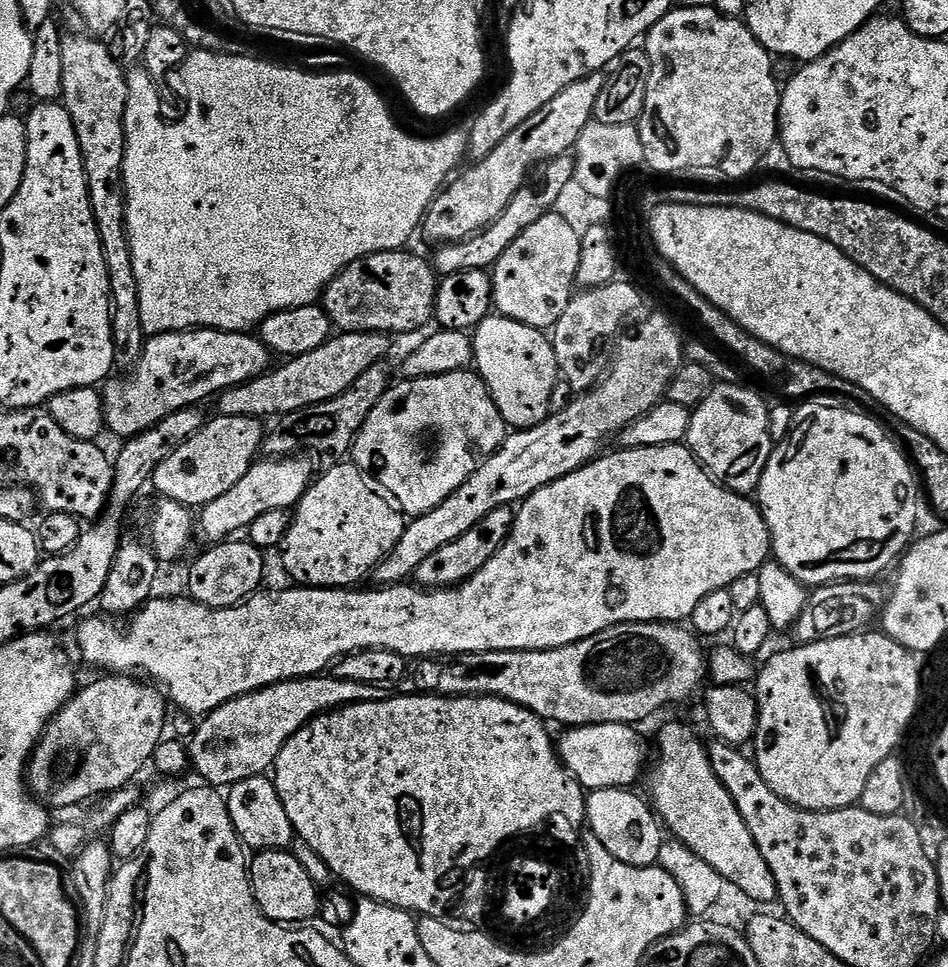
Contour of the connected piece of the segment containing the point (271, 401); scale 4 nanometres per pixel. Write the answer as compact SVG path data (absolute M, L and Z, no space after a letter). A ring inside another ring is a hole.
M340 332L318 346L318 350L285 359L258 378L219 393L214 400L215 411L221 416L254 418L264 422L267 416L279 418L322 402L330 402L330 398L338 398L338 394L350 390L350 386L354 386L354 382L358 382L358 378L362 378L370 366L387 361L388 351L392 348L388 340L391 339L382 332Z

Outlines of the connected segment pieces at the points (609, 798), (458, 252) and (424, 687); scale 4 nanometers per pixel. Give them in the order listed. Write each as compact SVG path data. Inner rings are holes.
M626 788L588 792L584 806L586 828L596 835L598 842L602 842L610 854L614 854L618 862L626 862L626 866L651 868L656 864L658 850L662 850L666 832L651 803L634 793Z
M571 155L559 156L557 160L551 161L550 168L552 168L552 177L537 192L531 186L520 188L518 194L514 194L514 198L510 198L506 210L502 210L500 217L494 223L489 224L487 228L468 236L465 240L439 245L435 249L435 271L441 277L446 277L450 274L458 274L462 270L491 269L492 265L498 262L498 258L502 258L502 254L506 254L506 250L510 250L510 246L514 242L514 238L518 238L518 234L523 234L529 226L534 226L534 222L538 222L538 218L547 216L557 207L556 203L559 202L564 187L573 183L575 162Z
M653 622L651 624L615 624L613 628L607 628L602 630L598 634L594 634L590 638L586 638L582 642L574 642L570 646L562 646L561 648L551 648L550 650L542 650L541 652L511 652L510 650L498 650L497 652L463 652L457 656L417 656L415 658L408 660L408 668L404 671L404 676L400 680L398 685L398 692L401 696L497 696L503 700L509 700L514 702L518 706L522 706L526 710L530 710L535 716L539 716L541 720L545 722L553 722L552 720L557 720L558 723L564 724L560 726L579 726L581 724L631 724L633 726L639 725L639 720L644 720L647 716L652 716L655 714L659 708L664 708L667 704L680 704L683 700L688 700L692 695L699 693L701 691L702 685L700 683L706 680L706 673L708 670L708 661L706 659L706 648L702 645L701 637L697 636L695 632L689 630L687 627L681 626L676 622Z

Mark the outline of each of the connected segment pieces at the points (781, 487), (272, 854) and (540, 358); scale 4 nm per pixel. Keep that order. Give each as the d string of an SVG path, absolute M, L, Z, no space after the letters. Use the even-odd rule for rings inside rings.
M832 402L801 403L795 409L792 417L791 432L787 438L779 441L773 447L770 458L764 467L764 473L760 475L758 507L760 513L764 515L764 521L772 535L772 556L775 563L781 564L795 580L809 589L819 588L822 584L836 584L840 580L875 581L879 577L876 576L879 572L886 571L888 567L891 569L903 557L906 549L913 543L914 537L917 535L916 519L920 516L920 496L922 500L921 489L916 489L916 482L918 486L917 473L914 471L909 457L902 451L901 445L895 440L896 445L888 437L887 430L878 421L876 416L854 414L843 406L837 406Z
M257 851L250 860L252 893L260 912L266 918L285 926L300 926L303 920L314 917L321 911L321 893L318 885L302 870L302 862L294 858L291 851Z
M490 314L471 333L474 368L494 398L509 429L533 428L547 420L552 407L550 394L561 379L551 339L541 329L531 328L508 316Z

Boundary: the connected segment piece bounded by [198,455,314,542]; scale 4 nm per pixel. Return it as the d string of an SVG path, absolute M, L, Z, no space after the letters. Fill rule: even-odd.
M299 455L287 458L264 458L252 465L246 478L237 484L222 498L214 498L205 508L198 512L198 536L207 542L223 542L237 534L243 533L254 522L254 518L266 514L266 510L295 509L306 494L309 484L314 479L312 464L308 458Z

